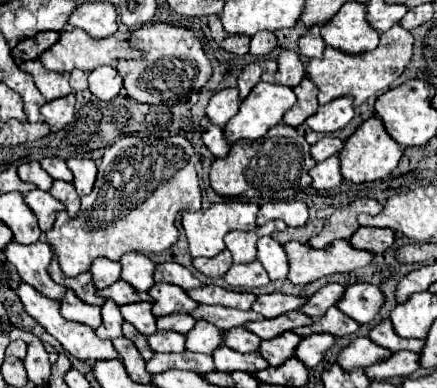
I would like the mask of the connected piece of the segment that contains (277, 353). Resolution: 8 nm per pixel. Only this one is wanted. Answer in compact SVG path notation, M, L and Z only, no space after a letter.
M286 332L274 340L264 340L258 352L262 358L268 360L270 366L282 366L286 360L294 356L300 342L302 342L302 336L298 336L296 332Z

